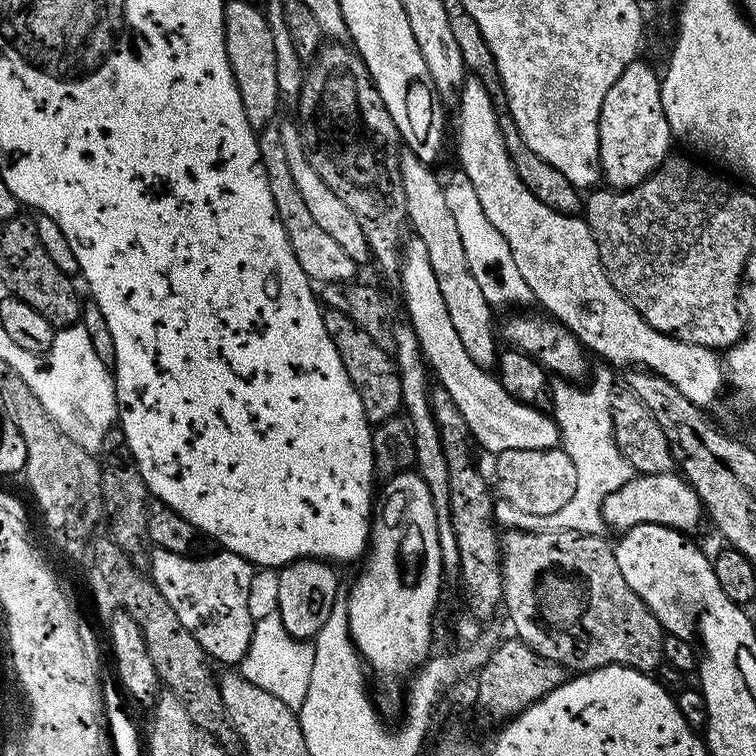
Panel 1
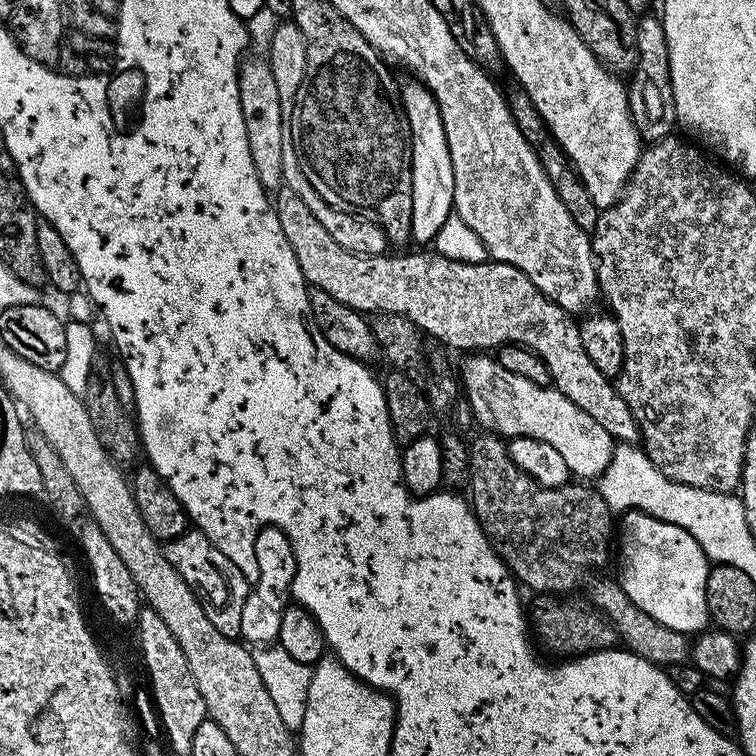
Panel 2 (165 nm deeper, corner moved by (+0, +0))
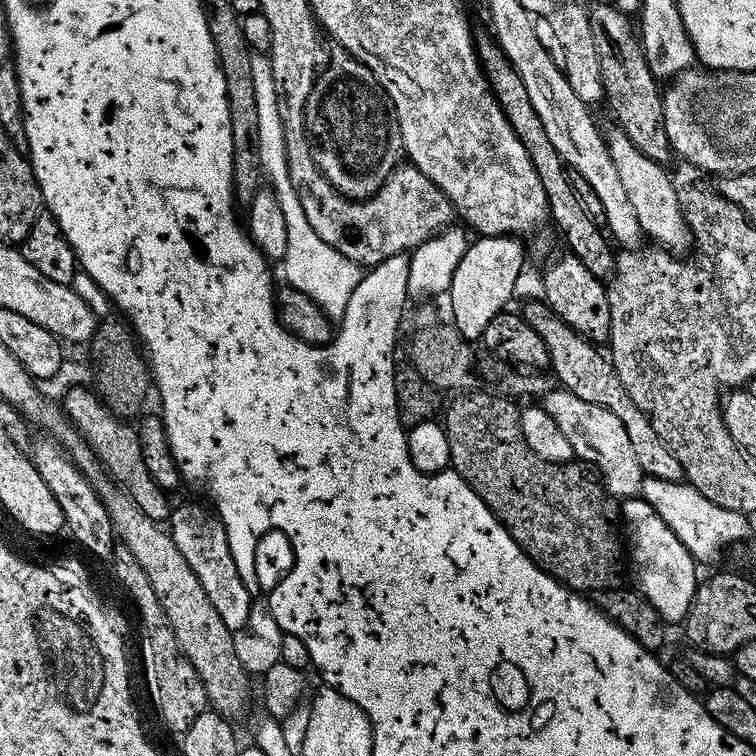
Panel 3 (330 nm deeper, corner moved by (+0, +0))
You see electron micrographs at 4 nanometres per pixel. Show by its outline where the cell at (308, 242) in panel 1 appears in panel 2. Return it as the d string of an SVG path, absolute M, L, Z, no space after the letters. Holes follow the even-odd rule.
M287 186L275 189L274 207L282 234L286 234L286 242L290 242L290 250L294 250L294 258L298 258L298 266L311 287L326 290L326 294L338 298L338 302L346 302L346 306L365 314L402 314L410 318L410 322L414 322L421 333L430 338L433 336L437 345L448 350L461 348L461 353L472 354L477 350L495 350L504 344L529 348L531 352L540 355L542 362L546 362L552 375L552 384L557 390L566 394L566 398L570 398L578 410L586 410L586 414L590 414L590 418L594 418L594 422L598 422L598 426L602 426L602 430L606 430L613 441L634 445L641 443L640 427L630 406L626 406L621 396L616 395L613 381L604 376L602 370L595 368L594 362L590 362L582 346L579 323L562 306L546 298L546 294L542 294L542 290L538 290L538 286L534 286L534 282L530 282L522 270L495 262L454 262L435 250L416 250L420 252L412 252L409 256L359 256L342 250L342 246L338 246L338 242L326 234L322 222L310 214L310 206L306 206L306 202L302 202L294 190Z

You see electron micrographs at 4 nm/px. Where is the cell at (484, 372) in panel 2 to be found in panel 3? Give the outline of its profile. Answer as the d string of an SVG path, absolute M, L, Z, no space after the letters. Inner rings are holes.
M563 386L543 397L542 407L550 414L550 418L554 418L554 422L558 422L562 434L566 434L566 439L570 441L570 446L574 446L576 456L599 473L604 487L612 496L632 498L639 493L640 485L646 477L638 466L630 434L626 434L626 426L622 426L613 412L602 406L594 406L594 402L582 402L582 398L573 392L567 392Z

